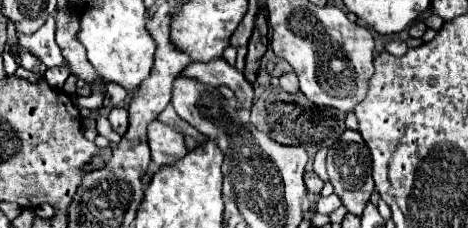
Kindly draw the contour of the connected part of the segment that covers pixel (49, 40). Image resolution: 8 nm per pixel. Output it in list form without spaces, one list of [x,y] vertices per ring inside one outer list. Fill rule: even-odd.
[[[48,16],[46,24],[40,30],[36,30],[34,34],[20,34],[18,32],[16,36],[18,36],[18,44],[22,46],[22,50],[32,52],[34,56],[40,58],[42,64],[52,68],[52,66],[60,66],[66,62],[60,54],[56,40],[54,40],[54,32],[56,32],[56,18]]]

